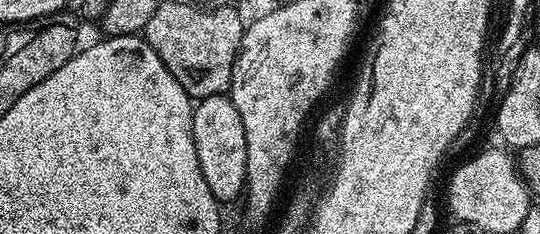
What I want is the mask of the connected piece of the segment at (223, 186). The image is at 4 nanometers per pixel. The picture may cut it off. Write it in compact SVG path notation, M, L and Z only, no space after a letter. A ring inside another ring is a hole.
M220 93L202 97L193 107L193 138L195 155L199 155L199 167L203 167L203 179L211 187L218 203L233 201L242 196L247 171L247 135L243 131L243 119L235 111L235 103L228 95Z

